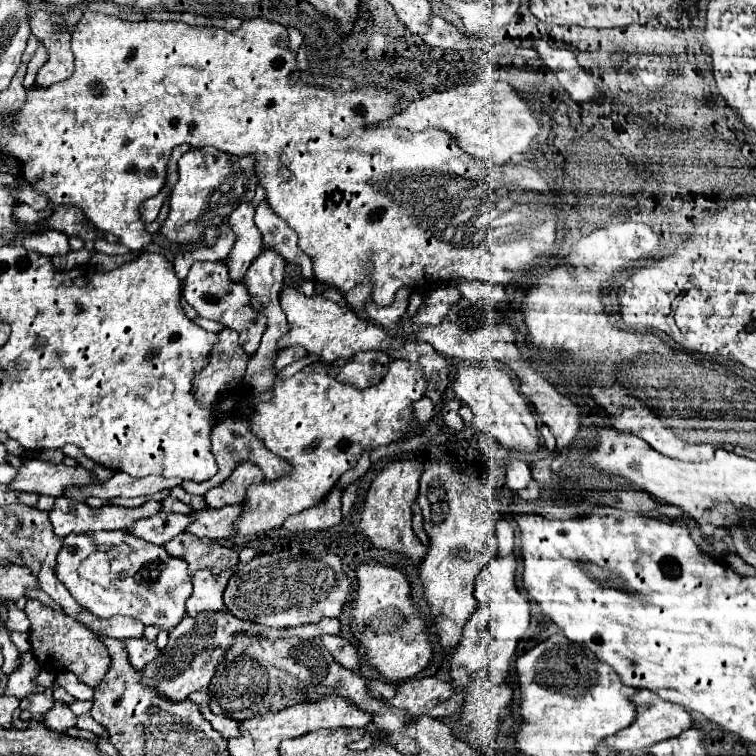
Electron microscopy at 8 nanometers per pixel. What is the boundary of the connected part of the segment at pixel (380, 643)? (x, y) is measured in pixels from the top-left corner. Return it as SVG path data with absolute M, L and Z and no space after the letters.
M361 565L355 569L357 591L351 601L351 635L363 645L371 669L387 681L411 679L423 671L431 659L427 621L411 601L411 587L405 575L385 565Z

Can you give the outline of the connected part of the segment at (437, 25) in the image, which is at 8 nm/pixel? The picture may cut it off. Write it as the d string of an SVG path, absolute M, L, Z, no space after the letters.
M431 17L431 29L423 35L423 41L427 45L435 45L441 49L463 49L463 51L473 51L473 49L481 49L481 41L467 37L463 33L457 31L455 25L447 23L441 17Z

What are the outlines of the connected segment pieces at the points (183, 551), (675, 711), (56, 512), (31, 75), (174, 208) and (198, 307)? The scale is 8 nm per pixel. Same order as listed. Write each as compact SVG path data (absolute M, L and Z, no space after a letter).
M179 533L173 541L163 545L163 549L177 559L183 559L189 565L189 571L195 573L199 569L209 569L213 575L221 571L229 571L237 567L237 553L229 547L217 545L211 539L191 537L187 533Z
M639 689L639 691L631 697L631 701L633 701L635 707L637 707L637 717L635 717L635 721L633 721L629 727L625 727L625 729L621 729L619 733L603 739L609 751L647 749L647 747L651 747L651 745L655 745L655 743L659 743L659 741L665 741L665 739L669 739L669 737L675 737L675 735L683 733L685 729L689 729L689 727L693 725L691 715L689 715L683 707L679 707L679 705L675 705L675 703L669 703L669 701L663 701L661 697L655 697L655 693L651 693L651 691L647 691L647 689Z
M57 497L53 509L49 511L49 521L53 525L55 535L65 537L69 533L89 533L89 531L113 531L113 529L129 529L133 521L151 517L161 509L159 501L147 501L141 507L115 507L105 505L101 509L91 509L85 503Z
M40 45L27 65L27 72L24 78L25 87L31 87L35 84L37 72L45 64L47 59L47 50L43 45Z
M191 149L189 153L185 153L179 159L179 181L173 187L171 193L171 209L167 219L163 221L159 233L163 237L167 237L173 245L195 245L199 241L205 239L205 229L219 225L227 215L233 213L233 209L237 209L241 203L249 203L255 195L255 187L257 187L257 175L255 175L255 157L231 157L227 153L217 151L217 155L199 151L199 149Z
M195 261L185 283L183 283L183 297L187 303L199 313L199 317L213 319L225 323L229 329L235 329L239 333L239 343L247 353L255 353L261 341L261 335L265 333L265 321L261 313L255 313L247 305L247 293L243 289L243 283L235 283L229 279L229 271L225 263L209 263L209 261Z

